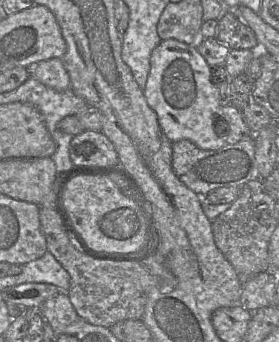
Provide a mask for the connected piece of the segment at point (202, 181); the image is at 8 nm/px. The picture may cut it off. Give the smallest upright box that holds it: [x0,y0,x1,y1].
[172,135,258,196]

